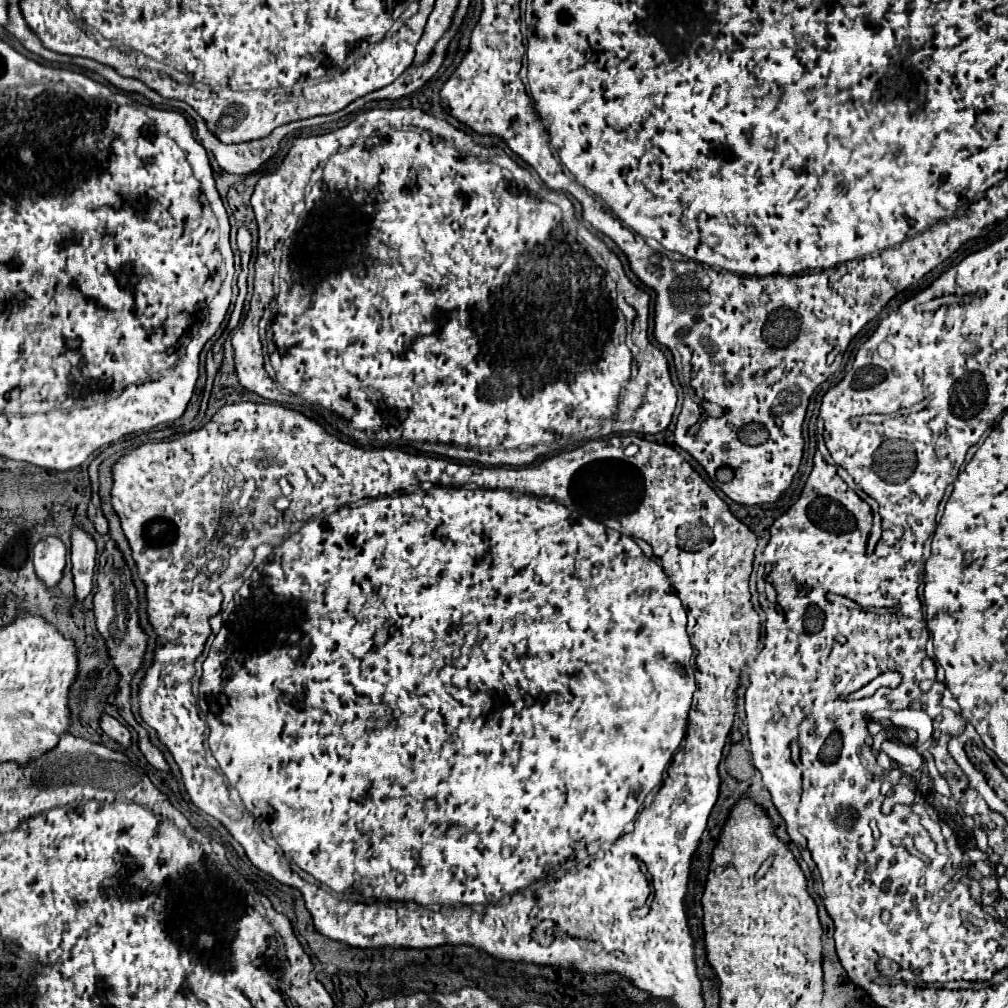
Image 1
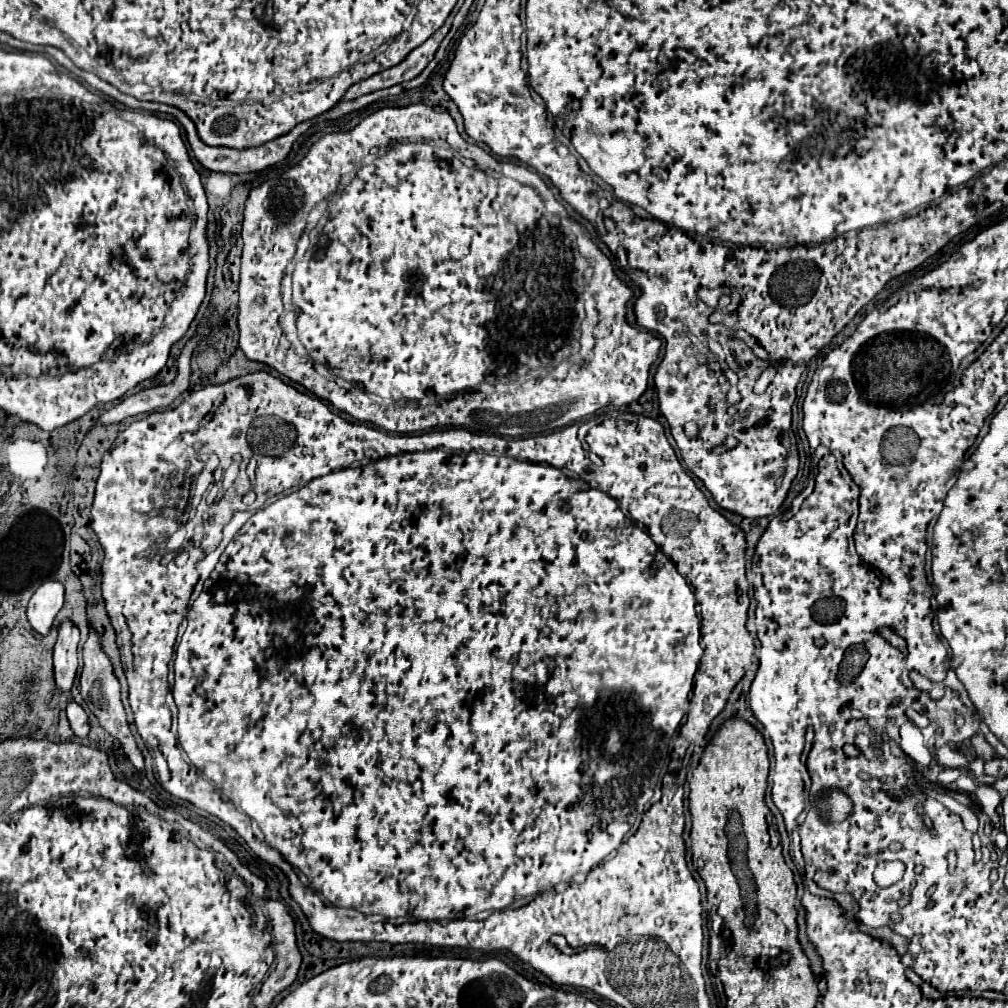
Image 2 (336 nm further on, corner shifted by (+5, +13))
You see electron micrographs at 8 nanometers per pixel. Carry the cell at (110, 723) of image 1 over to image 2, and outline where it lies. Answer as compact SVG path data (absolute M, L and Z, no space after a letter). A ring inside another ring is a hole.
M71 701L69 705L67 705L67 721L69 721L69 727L71 727L71 731L77 735L77 737L87 737L87 733L89 733L89 723L87 723L87 715L85 715L85 711L75 703L75 701Z

